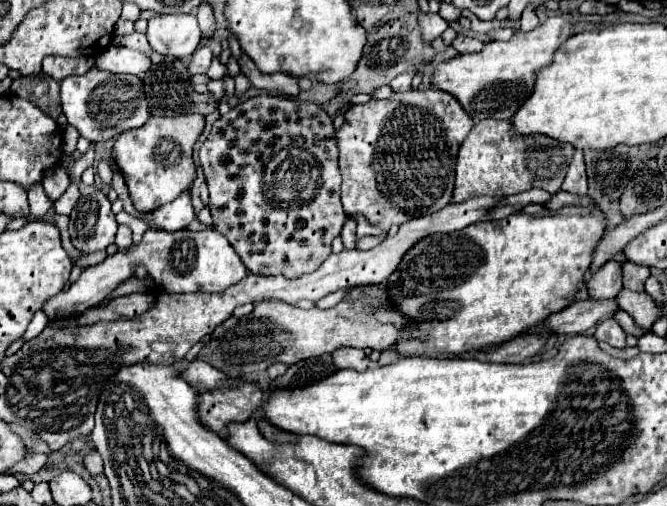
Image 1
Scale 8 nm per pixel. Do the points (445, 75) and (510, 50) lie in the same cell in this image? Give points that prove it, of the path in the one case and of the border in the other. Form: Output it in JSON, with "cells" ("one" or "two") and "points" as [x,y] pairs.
{"cells":"one","points":[[488,69]]}

